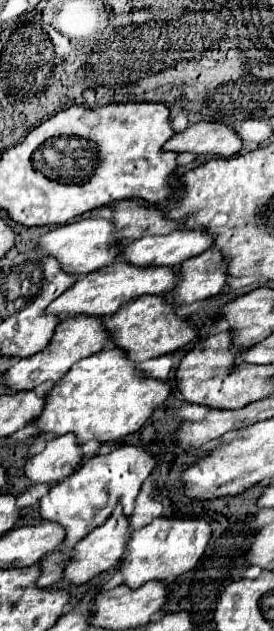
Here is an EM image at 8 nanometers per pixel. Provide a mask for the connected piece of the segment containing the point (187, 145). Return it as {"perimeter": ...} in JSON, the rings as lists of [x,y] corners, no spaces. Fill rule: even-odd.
{"perimeter":[[[201,121],[187,127],[181,133],[175,133],[165,145],[165,151],[175,153],[193,153],[193,155],[217,155],[231,157],[241,149],[241,139],[235,131],[225,127],[223,123]]]}

